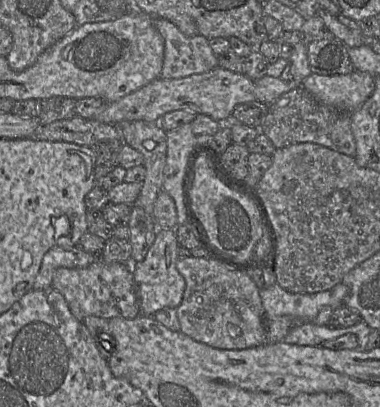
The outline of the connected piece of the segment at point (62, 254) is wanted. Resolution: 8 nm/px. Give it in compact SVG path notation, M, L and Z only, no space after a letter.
M56 245L52 247L43 257L32 290L52 288L53 274L57 268L85 268L91 265L97 257L99 255L89 254L76 246L61 248Z

